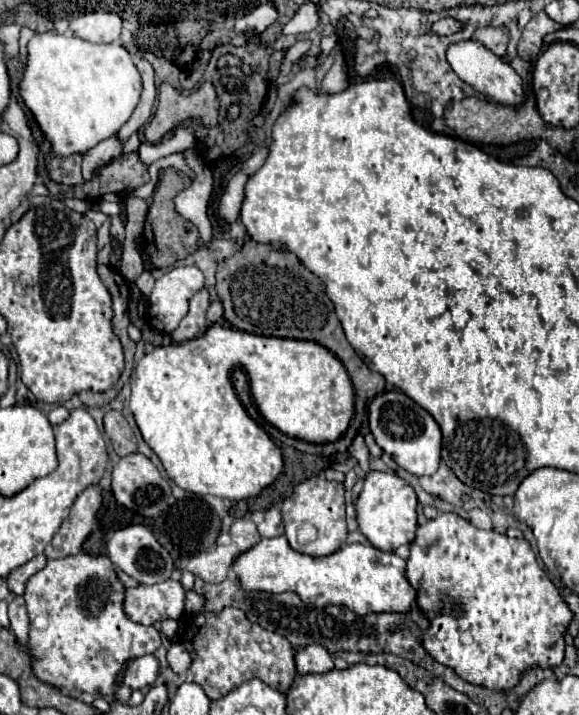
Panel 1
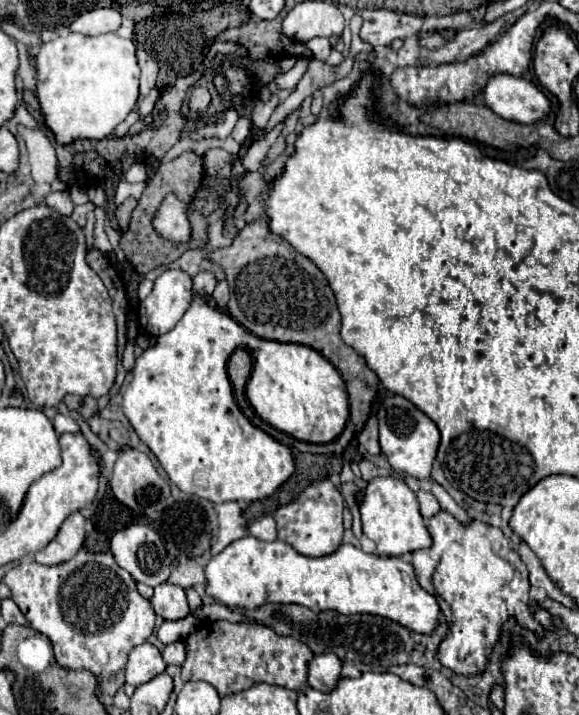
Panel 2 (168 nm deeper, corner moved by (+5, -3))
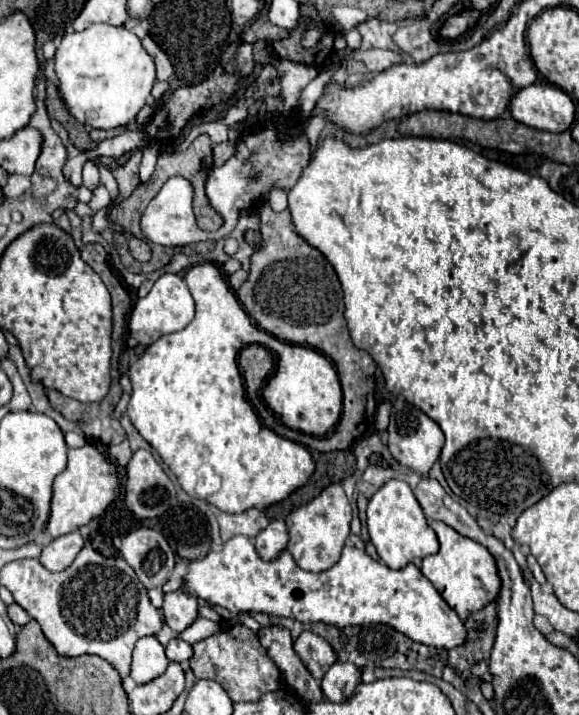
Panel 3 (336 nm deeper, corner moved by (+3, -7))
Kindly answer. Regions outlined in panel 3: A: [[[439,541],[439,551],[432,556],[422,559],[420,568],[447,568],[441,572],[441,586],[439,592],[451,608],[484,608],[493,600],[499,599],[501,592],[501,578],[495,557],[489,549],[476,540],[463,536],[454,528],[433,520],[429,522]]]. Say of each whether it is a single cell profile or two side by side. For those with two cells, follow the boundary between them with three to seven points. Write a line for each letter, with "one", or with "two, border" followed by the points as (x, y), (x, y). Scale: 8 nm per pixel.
A: one

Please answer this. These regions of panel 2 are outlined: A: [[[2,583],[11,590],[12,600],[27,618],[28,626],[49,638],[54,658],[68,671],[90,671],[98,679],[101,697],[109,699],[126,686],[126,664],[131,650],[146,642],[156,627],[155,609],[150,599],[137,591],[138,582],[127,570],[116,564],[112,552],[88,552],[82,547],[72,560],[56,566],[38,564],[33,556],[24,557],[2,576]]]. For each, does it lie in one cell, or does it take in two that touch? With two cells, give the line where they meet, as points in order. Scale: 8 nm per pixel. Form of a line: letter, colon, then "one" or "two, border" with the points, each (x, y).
A: one

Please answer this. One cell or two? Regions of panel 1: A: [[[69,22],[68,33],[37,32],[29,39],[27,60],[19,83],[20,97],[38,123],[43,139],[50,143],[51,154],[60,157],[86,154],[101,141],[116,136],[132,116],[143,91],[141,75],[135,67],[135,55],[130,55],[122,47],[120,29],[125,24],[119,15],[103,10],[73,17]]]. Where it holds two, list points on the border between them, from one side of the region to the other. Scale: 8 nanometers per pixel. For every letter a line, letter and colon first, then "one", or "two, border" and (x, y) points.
A: two, border (69, 32), (91, 42), (121, 41)

